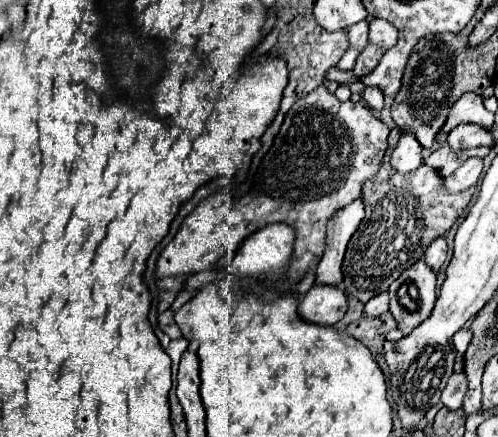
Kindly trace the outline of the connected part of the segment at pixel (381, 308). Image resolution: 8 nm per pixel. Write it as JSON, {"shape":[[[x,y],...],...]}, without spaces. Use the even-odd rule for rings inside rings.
{"shape":[[[386,292],[370,298],[370,300],[364,304],[364,314],[370,316],[370,318],[380,316],[380,314],[384,314],[384,312],[388,312],[388,294],[386,294]]]}

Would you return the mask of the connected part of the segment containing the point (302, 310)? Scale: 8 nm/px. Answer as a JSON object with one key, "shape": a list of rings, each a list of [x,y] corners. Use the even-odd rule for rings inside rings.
{"shape":[[[314,284],[298,304],[298,314],[314,324],[334,326],[348,310],[346,292],[338,286]]]}

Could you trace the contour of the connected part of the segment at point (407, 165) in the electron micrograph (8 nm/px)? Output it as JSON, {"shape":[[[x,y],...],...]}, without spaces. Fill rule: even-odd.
{"shape":[[[404,134],[392,154],[392,166],[398,172],[412,172],[422,164],[422,146],[412,134]]]}

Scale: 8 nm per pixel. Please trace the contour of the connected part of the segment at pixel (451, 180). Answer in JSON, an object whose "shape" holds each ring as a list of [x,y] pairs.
{"shape":[[[470,158],[466,160],[454,174],[442,178],[442,188],[450,194],[456,194],[456,192],[462,192],[470,186],[476,186],[478,178],[480,178],[480,172],[482,172],[482,158]]]}

